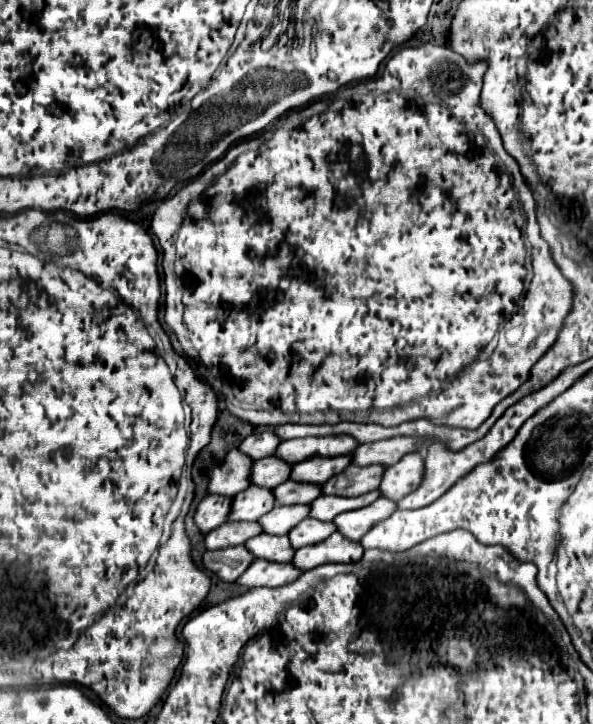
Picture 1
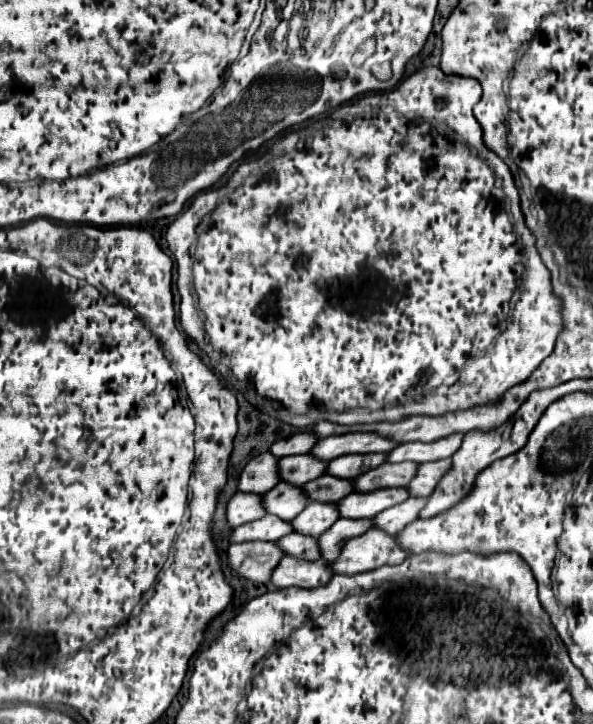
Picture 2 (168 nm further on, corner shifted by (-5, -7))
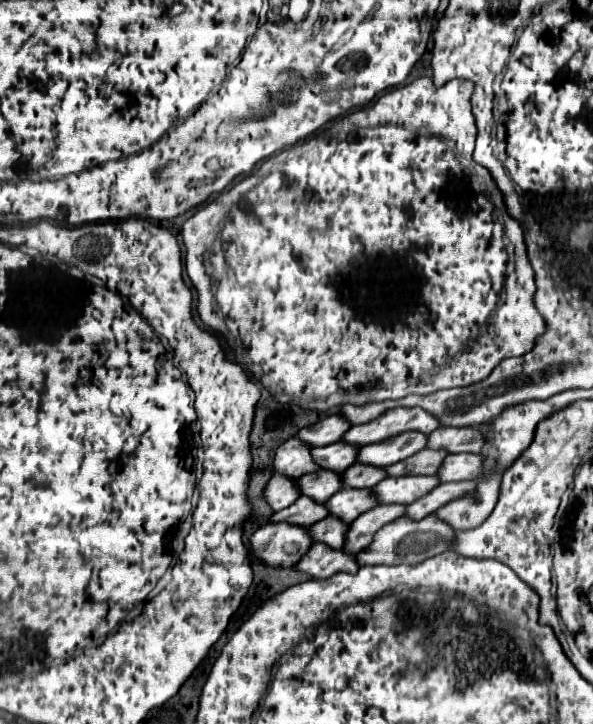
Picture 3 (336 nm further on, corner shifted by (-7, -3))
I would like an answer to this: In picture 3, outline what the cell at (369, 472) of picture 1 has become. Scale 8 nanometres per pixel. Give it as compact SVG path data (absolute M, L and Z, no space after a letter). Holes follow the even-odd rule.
M422 449L420 453L394 463L390 467L386 467L388 475L392 477L400 477L400 475L434 475L440 469L440 463L444 461L444 457L448 455L448 451L432 451L432 449Z

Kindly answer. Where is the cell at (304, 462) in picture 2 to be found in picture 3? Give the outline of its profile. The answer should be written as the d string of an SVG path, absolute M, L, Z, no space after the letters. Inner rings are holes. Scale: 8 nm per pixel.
M338 441L332 445L314 447L312 457L322 469L332 469L340 473L346 471L352 463L356 463L356 451L360 451L360 447L352 447L350 443Z

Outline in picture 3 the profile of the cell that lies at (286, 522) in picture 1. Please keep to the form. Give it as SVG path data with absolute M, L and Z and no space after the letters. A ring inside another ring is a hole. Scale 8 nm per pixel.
M350 487L340 489L336 495L332 495L326 501L328 511L332 515L338 515L346 523L352 523L352 519L356 519L364 511L370 511L376 505L380 503L376 503L376 495L372 495L372 489L360 491L360 489L350 489Z

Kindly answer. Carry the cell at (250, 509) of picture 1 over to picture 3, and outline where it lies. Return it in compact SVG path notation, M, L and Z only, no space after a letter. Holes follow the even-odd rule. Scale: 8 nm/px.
M324 469L302 475L298 479L298 485L300 485L302 495L308 495L318 503L326 503L336 491L344 487L344 483L340 483L340 473L324 471Z

